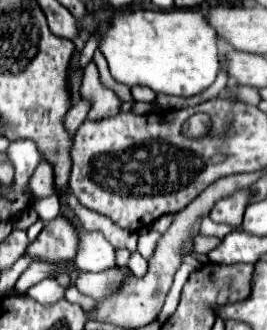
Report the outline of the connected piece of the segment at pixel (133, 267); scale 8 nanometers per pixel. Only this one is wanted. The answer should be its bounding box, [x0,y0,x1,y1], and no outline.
[128,251,146,277]

